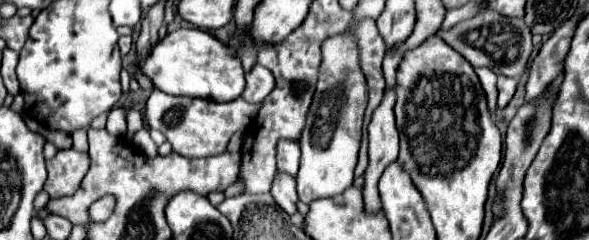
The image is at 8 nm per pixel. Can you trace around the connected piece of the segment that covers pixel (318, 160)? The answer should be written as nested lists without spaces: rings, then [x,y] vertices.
[[[335,35],[323,43],[323,63],[313,105],[307,115],[307,127],[301,135],[301,167],[297,173],[299,201],[341,195],[353,183],[361,143],[361,123],[367,107],[367,83],[359,67],[353,35]]]

